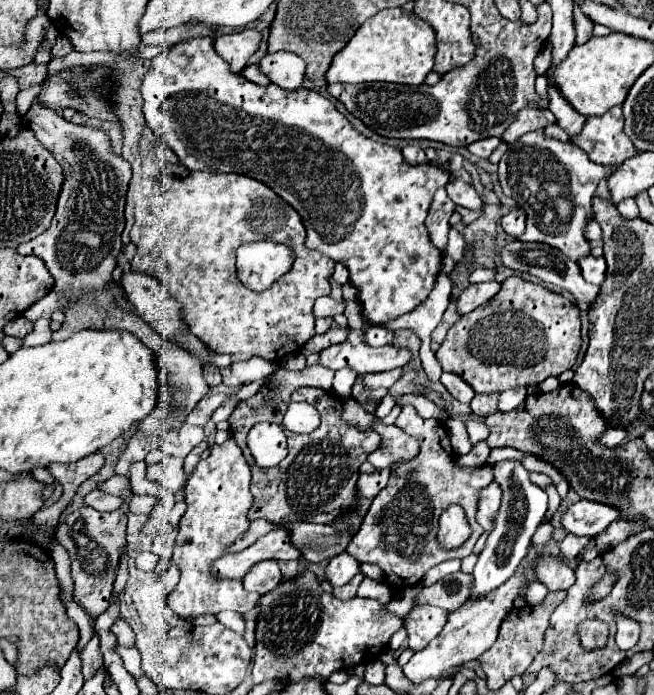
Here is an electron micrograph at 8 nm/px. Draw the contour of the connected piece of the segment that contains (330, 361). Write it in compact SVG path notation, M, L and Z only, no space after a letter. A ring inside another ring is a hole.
M351 331L343 343L327 347L321 351L319 363L327 369L351 367L359 375L363 373L381 373L377 369L397 369L405 367L411 361L411 351L407 347L381 345L369 347L363 343L363 331Z

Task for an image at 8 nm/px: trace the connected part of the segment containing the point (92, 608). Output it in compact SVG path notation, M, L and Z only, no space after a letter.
M81 507L65 517L61 525L57 525L57 541L63 545L71 559L71 577L73 577L73 599L87 611L93 625L97 617L107 611L109 597L115 583L115 573L125 555L127 539L125 539L127 515L117 509L111 513L101 513L91 507Z

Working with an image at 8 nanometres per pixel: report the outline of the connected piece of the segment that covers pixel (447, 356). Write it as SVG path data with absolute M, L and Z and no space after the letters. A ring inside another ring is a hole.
M509 277L501 283L501 291L489 301L491 303L463 315L449 329L445 341L437 349L437 361L443 371L459 375L475 393L501 393L511 387L535 387L547 377L559 377L575 365L581 347L581 321L579 309L569 299L521 277Z

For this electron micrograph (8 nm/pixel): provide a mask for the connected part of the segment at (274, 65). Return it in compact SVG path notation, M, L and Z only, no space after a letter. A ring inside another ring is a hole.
M287 51L271 53L265 55L259 63L261 71L271 79L271 83L287 89L287 91L297 91L303 87L303 77L305 77L305 61Z

